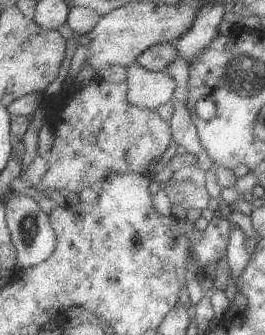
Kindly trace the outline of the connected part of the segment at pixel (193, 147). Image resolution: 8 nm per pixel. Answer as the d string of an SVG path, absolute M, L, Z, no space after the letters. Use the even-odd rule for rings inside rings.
M175 97L172 99L172 103L175 107L175 114L170 121L170 125L174 140L177 144L184 146L187 152L197 155L199 159L198 167L204 171L214 171L216 166L212 163L210 154L202 145L198 128L192 119L192 115L190 115L188 106Z

